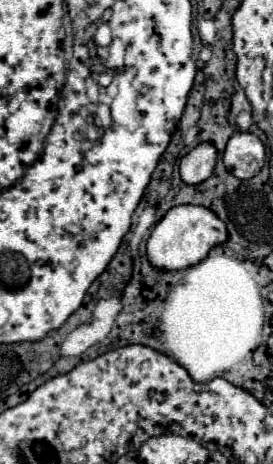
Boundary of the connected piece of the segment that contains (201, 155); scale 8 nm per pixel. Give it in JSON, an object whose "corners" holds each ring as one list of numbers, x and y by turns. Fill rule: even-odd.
{"corners":[[200,142,180,160,180,176,186,184,200,184,214,172,218,150,212,142]]}

